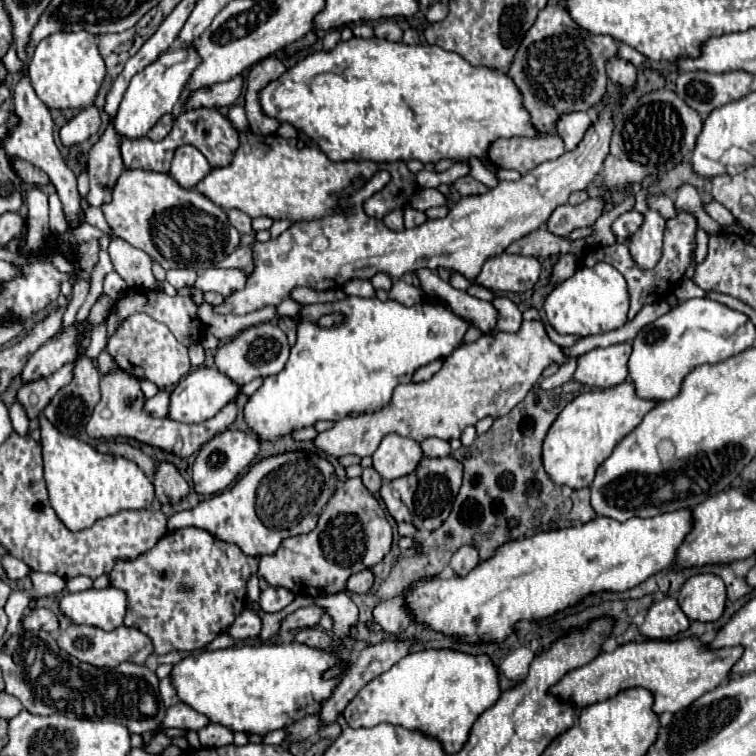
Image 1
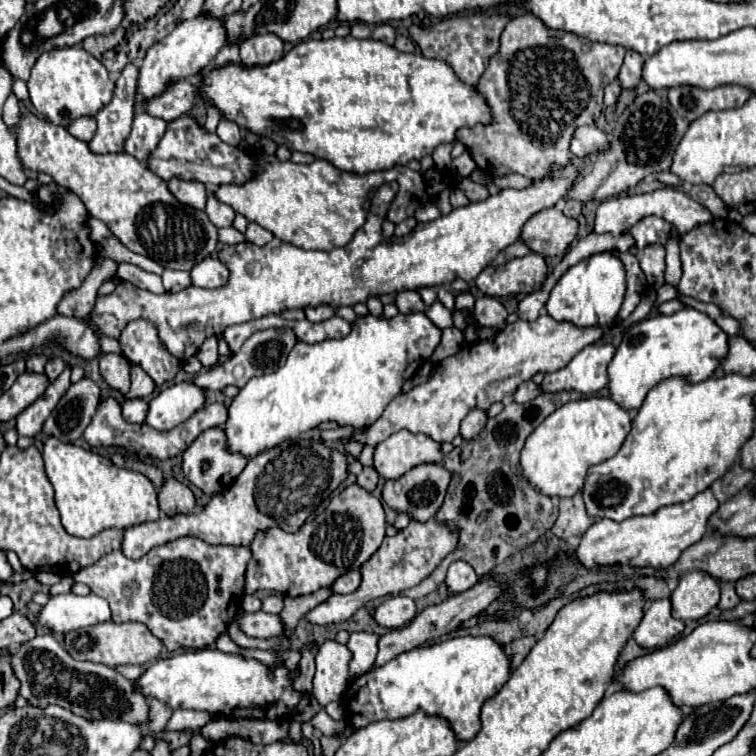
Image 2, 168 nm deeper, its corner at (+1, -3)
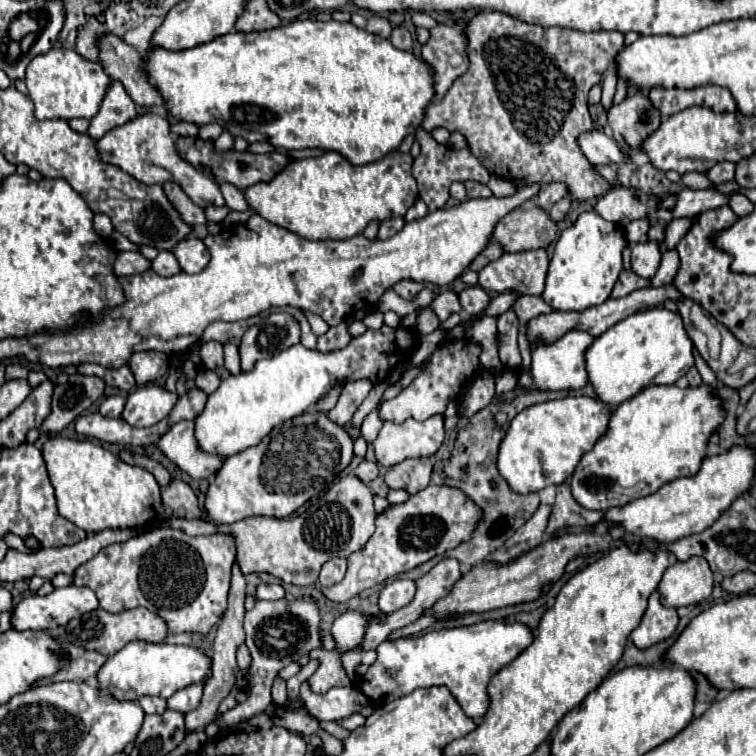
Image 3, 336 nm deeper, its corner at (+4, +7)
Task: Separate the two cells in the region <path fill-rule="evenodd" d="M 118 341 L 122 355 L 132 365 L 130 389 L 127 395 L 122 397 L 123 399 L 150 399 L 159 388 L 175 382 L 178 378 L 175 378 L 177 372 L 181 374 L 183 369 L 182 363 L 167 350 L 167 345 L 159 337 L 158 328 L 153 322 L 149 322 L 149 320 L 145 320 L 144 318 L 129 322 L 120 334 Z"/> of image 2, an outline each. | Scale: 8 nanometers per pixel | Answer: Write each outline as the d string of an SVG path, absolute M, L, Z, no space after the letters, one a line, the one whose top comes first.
M144 318L129 322L118 341L124 358L143 369L157 389L175 382L177 372L181 374L182 363L167 350L153 322Z
M132 365L131 368L130 381L130 389L127 392L127 395L122 397L123 399L150 399L158 390L155 383L153 383L152 378L150 378L143 369L135 365Z

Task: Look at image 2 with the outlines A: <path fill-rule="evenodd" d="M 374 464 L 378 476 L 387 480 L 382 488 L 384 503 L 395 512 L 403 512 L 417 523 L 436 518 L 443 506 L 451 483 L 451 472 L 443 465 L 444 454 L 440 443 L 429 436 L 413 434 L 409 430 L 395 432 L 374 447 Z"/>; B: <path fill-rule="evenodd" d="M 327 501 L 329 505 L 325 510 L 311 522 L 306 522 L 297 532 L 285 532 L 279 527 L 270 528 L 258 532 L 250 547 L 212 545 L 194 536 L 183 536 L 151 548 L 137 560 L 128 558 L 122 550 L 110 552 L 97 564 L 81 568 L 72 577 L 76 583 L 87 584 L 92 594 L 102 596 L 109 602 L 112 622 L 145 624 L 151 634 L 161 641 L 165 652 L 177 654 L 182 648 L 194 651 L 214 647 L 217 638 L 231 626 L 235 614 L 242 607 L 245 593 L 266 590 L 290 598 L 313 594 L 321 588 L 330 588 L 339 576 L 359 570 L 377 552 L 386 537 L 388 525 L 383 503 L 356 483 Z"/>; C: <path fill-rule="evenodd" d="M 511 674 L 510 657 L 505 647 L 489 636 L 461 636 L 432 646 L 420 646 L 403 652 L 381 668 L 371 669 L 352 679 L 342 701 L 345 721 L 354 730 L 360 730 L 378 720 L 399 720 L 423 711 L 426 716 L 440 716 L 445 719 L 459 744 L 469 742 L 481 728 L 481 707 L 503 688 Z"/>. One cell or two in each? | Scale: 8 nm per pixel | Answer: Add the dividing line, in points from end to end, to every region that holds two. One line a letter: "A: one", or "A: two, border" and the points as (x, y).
A: two, border (442, 464), (433, 462), (419, 463), (399, 477), (387, 480)
B: two, border (250, 547), (251, 557), (244, 573), (244, 590), (246, 592)
C: one

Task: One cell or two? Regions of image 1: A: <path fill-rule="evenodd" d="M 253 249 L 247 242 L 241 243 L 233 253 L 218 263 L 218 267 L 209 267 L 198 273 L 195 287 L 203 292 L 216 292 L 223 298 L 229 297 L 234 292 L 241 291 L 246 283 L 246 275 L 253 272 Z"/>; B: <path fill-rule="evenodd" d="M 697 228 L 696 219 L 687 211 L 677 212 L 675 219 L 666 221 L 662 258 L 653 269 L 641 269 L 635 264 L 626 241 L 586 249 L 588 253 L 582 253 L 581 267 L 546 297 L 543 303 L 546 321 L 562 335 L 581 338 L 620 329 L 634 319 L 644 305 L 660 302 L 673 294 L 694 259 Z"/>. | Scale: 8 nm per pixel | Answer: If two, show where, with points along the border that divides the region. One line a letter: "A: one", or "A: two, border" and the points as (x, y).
A: two, border (217, 267), (239, 268), (246, 274)
B: two, border (581, 266), (608, 262), (622, 275), (629, 298), (626, 314), (629, 319)

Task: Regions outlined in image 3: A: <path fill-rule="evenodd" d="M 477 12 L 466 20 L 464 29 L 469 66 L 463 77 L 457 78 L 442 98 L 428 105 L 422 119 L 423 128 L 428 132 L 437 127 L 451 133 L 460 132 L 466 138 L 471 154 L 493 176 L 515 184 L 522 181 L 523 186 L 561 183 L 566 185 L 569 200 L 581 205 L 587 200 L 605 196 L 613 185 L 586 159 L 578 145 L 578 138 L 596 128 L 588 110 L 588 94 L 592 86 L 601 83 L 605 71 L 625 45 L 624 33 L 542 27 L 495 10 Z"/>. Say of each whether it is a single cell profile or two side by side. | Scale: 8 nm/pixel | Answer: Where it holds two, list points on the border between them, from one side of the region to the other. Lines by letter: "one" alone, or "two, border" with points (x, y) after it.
A: one

